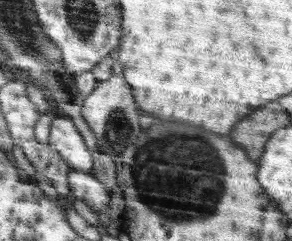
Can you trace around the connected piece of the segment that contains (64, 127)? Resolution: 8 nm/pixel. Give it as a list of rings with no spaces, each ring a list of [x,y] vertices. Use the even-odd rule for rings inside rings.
[[[54,116],[51,122],[49,145],[72,170],[92,172],[94,157],[75,123],[69,117]]]

